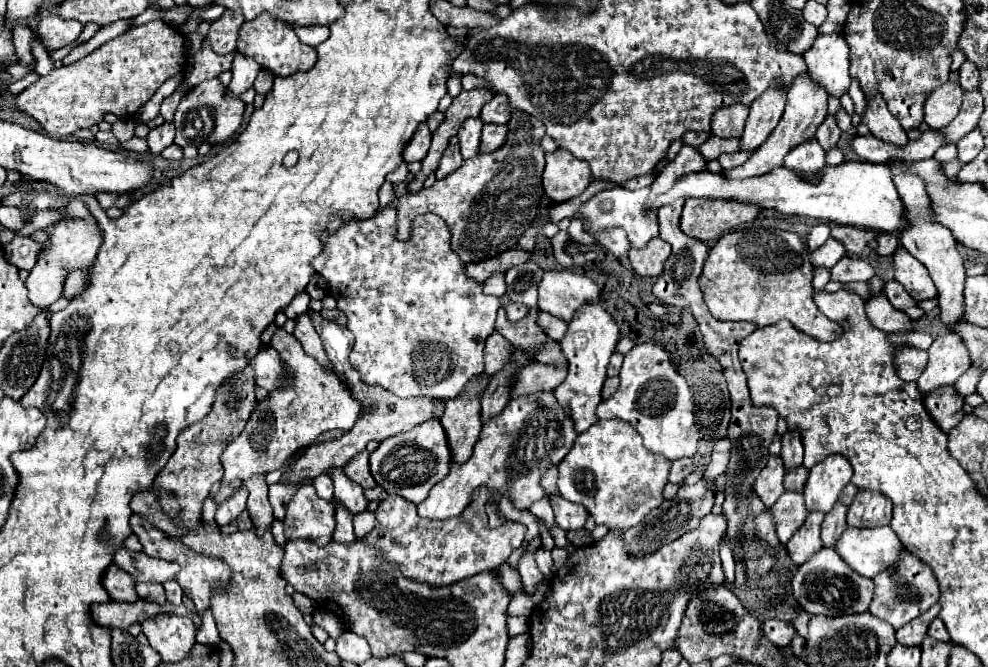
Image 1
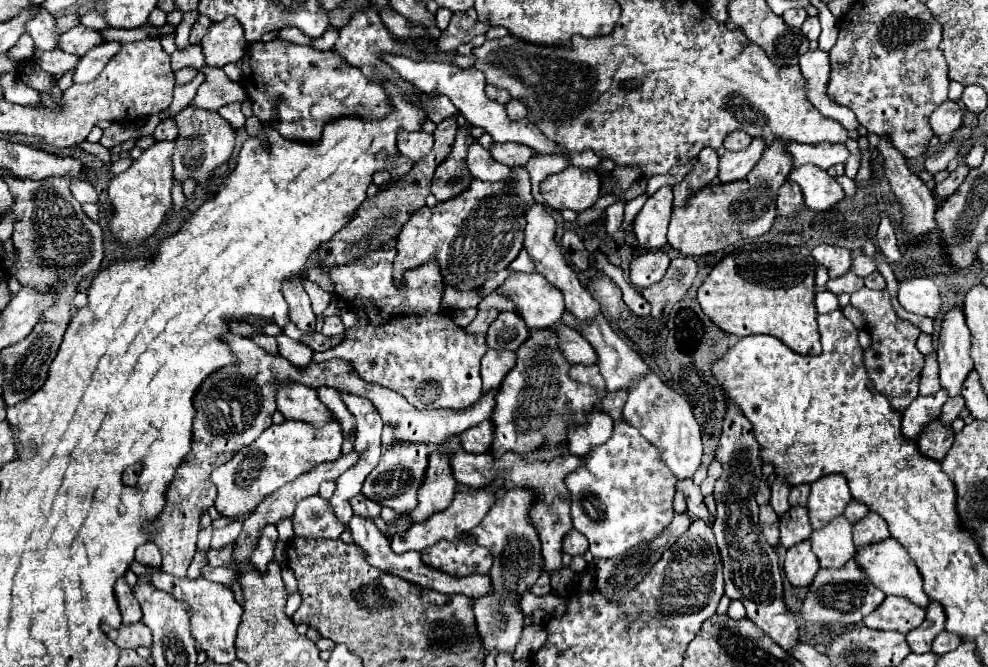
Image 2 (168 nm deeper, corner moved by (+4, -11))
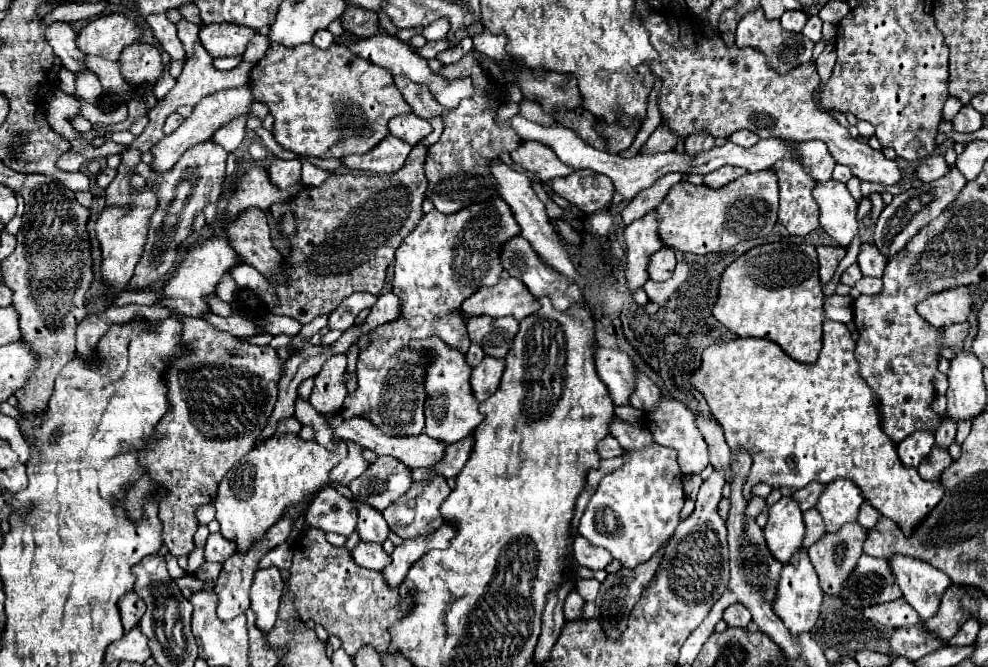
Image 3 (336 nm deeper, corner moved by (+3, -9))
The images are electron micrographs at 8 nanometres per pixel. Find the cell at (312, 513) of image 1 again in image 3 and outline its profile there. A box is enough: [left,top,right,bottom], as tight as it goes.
[306,486,356,536]

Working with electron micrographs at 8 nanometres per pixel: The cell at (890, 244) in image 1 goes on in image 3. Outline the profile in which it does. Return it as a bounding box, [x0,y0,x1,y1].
[840,264,862,286]

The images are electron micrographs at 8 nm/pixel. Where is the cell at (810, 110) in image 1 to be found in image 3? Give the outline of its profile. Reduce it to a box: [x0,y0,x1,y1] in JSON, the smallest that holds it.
[656,168,778,254]

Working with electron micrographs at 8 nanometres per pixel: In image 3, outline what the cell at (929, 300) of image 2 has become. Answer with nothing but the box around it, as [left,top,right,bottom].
[916,286,972,326]

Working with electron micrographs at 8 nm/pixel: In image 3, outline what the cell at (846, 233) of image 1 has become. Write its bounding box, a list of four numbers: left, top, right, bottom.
[816,246,846,284]

